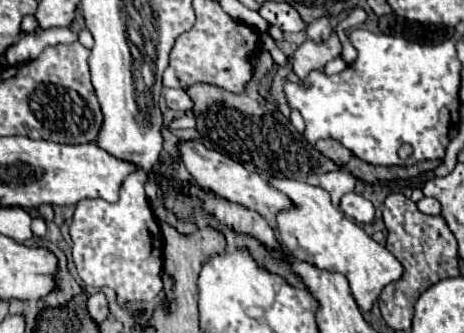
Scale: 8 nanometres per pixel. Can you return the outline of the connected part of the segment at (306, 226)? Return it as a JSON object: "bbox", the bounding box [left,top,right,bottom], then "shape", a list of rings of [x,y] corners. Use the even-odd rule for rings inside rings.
{"bbox":[271,179,403,313],"shape":[[[271,179],[271,185],[285,193],[293,203],[293,209],[281,211],[281,215],[277,215],[281,239],[291,255],[299,261],[315,265],[317,269],[345,275],[359,309],[365,313],[371,311],[383,287],[401,279],[403,275],[403,265],[397,261],[397,257],[391,255],[383,245],[373,241],[357,223],[339,213],[339,209],[331,203],[329,193],[321,187],[289,179]]]}

